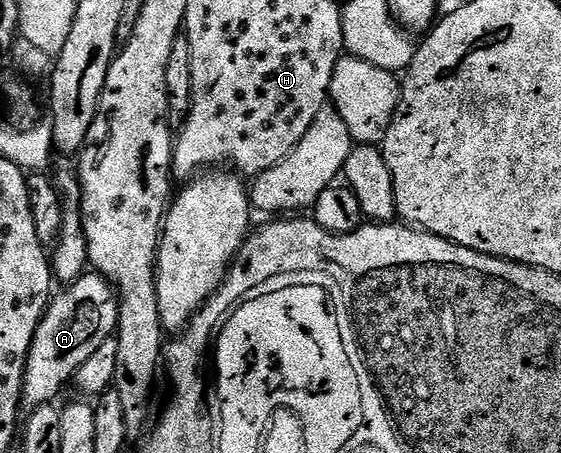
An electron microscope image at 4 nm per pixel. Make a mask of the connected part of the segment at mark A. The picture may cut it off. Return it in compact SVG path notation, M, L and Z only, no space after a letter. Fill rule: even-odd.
M85 272L78 281L69 283L64 290L55 295L48 304L48 310L40 322L40 327L32 348L28 353L28 364L24 373L24 391L20 397L20 409L25 415L33 414L38 408L57 401L56 397L64 390L67 382L71 383L76 377L76 370L106 344L106 340L116 333L116 325L120 323L120 304L118 295L103 276L95 272Z

